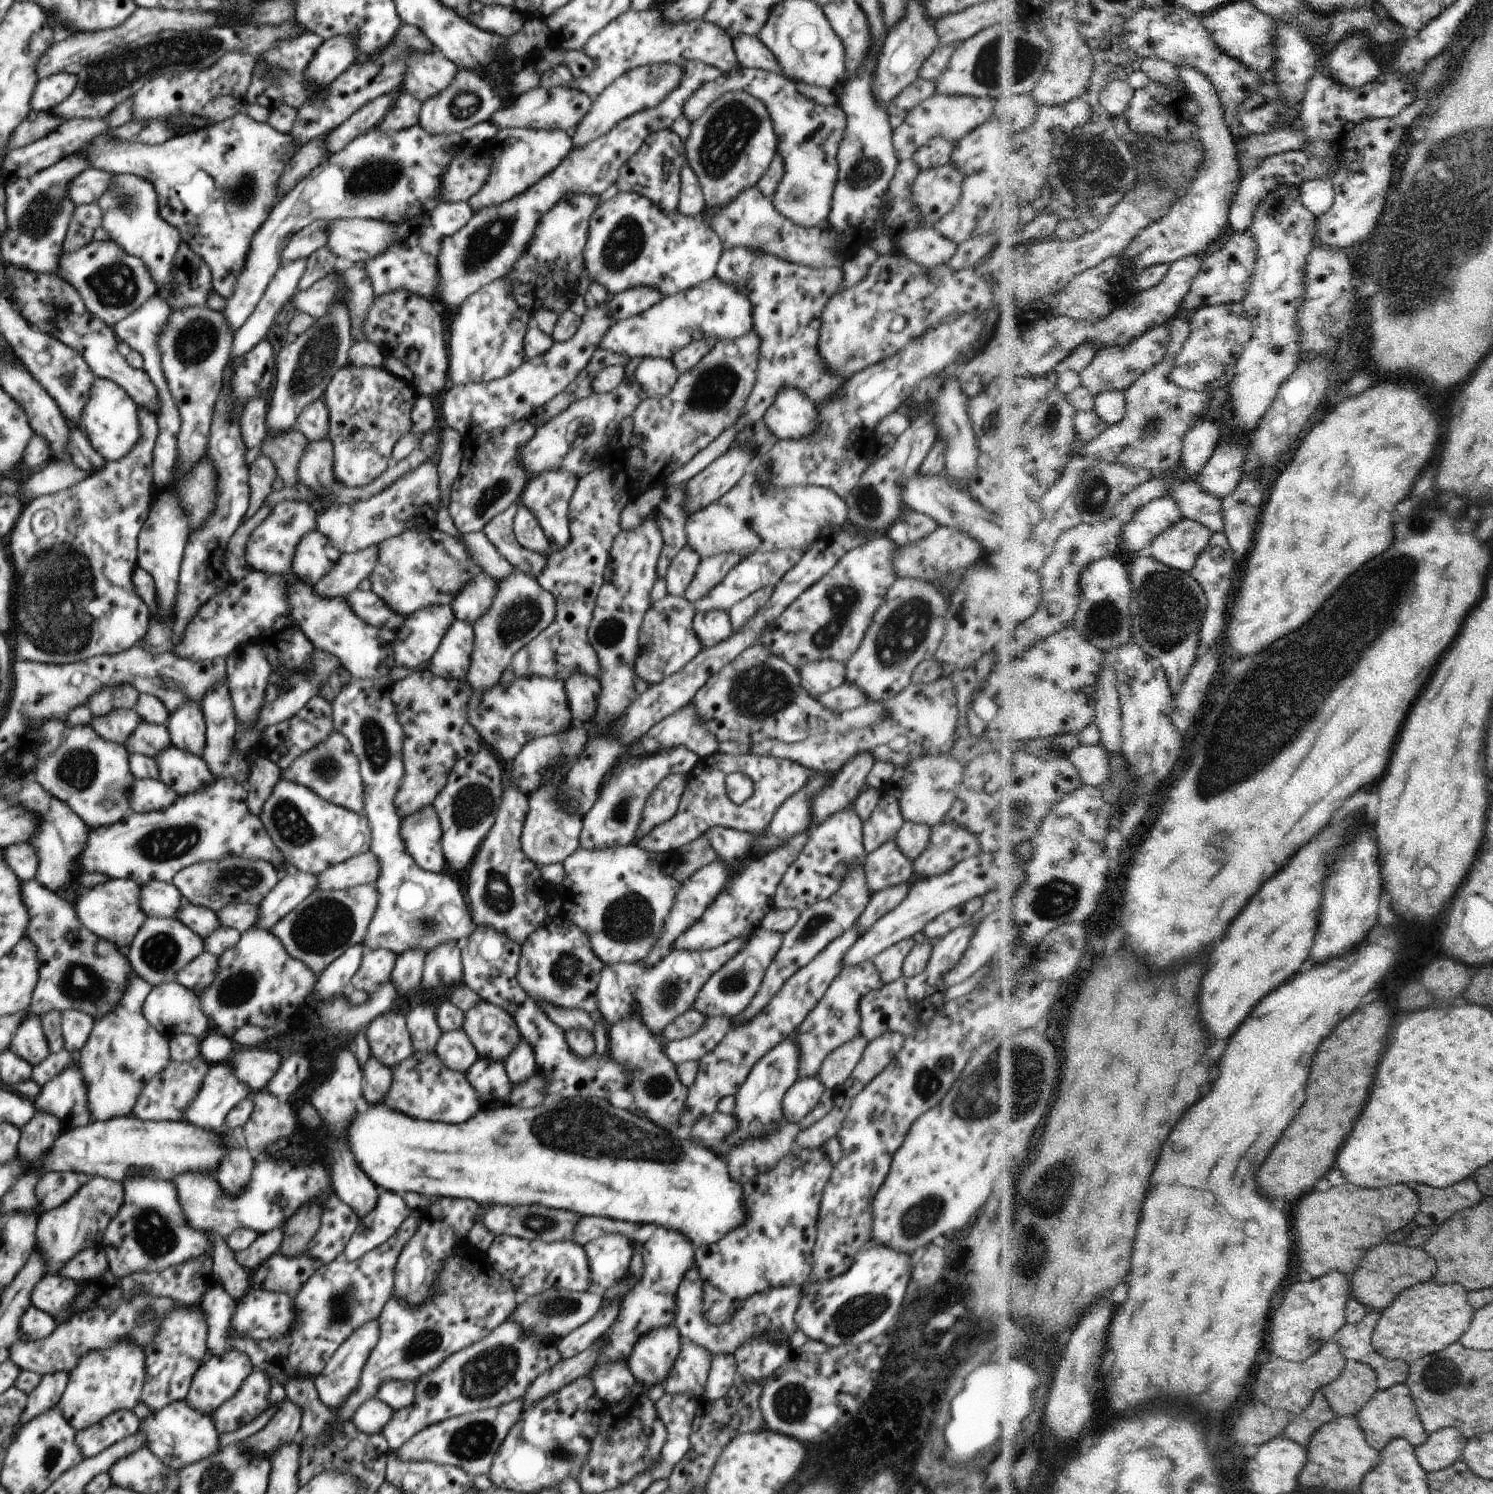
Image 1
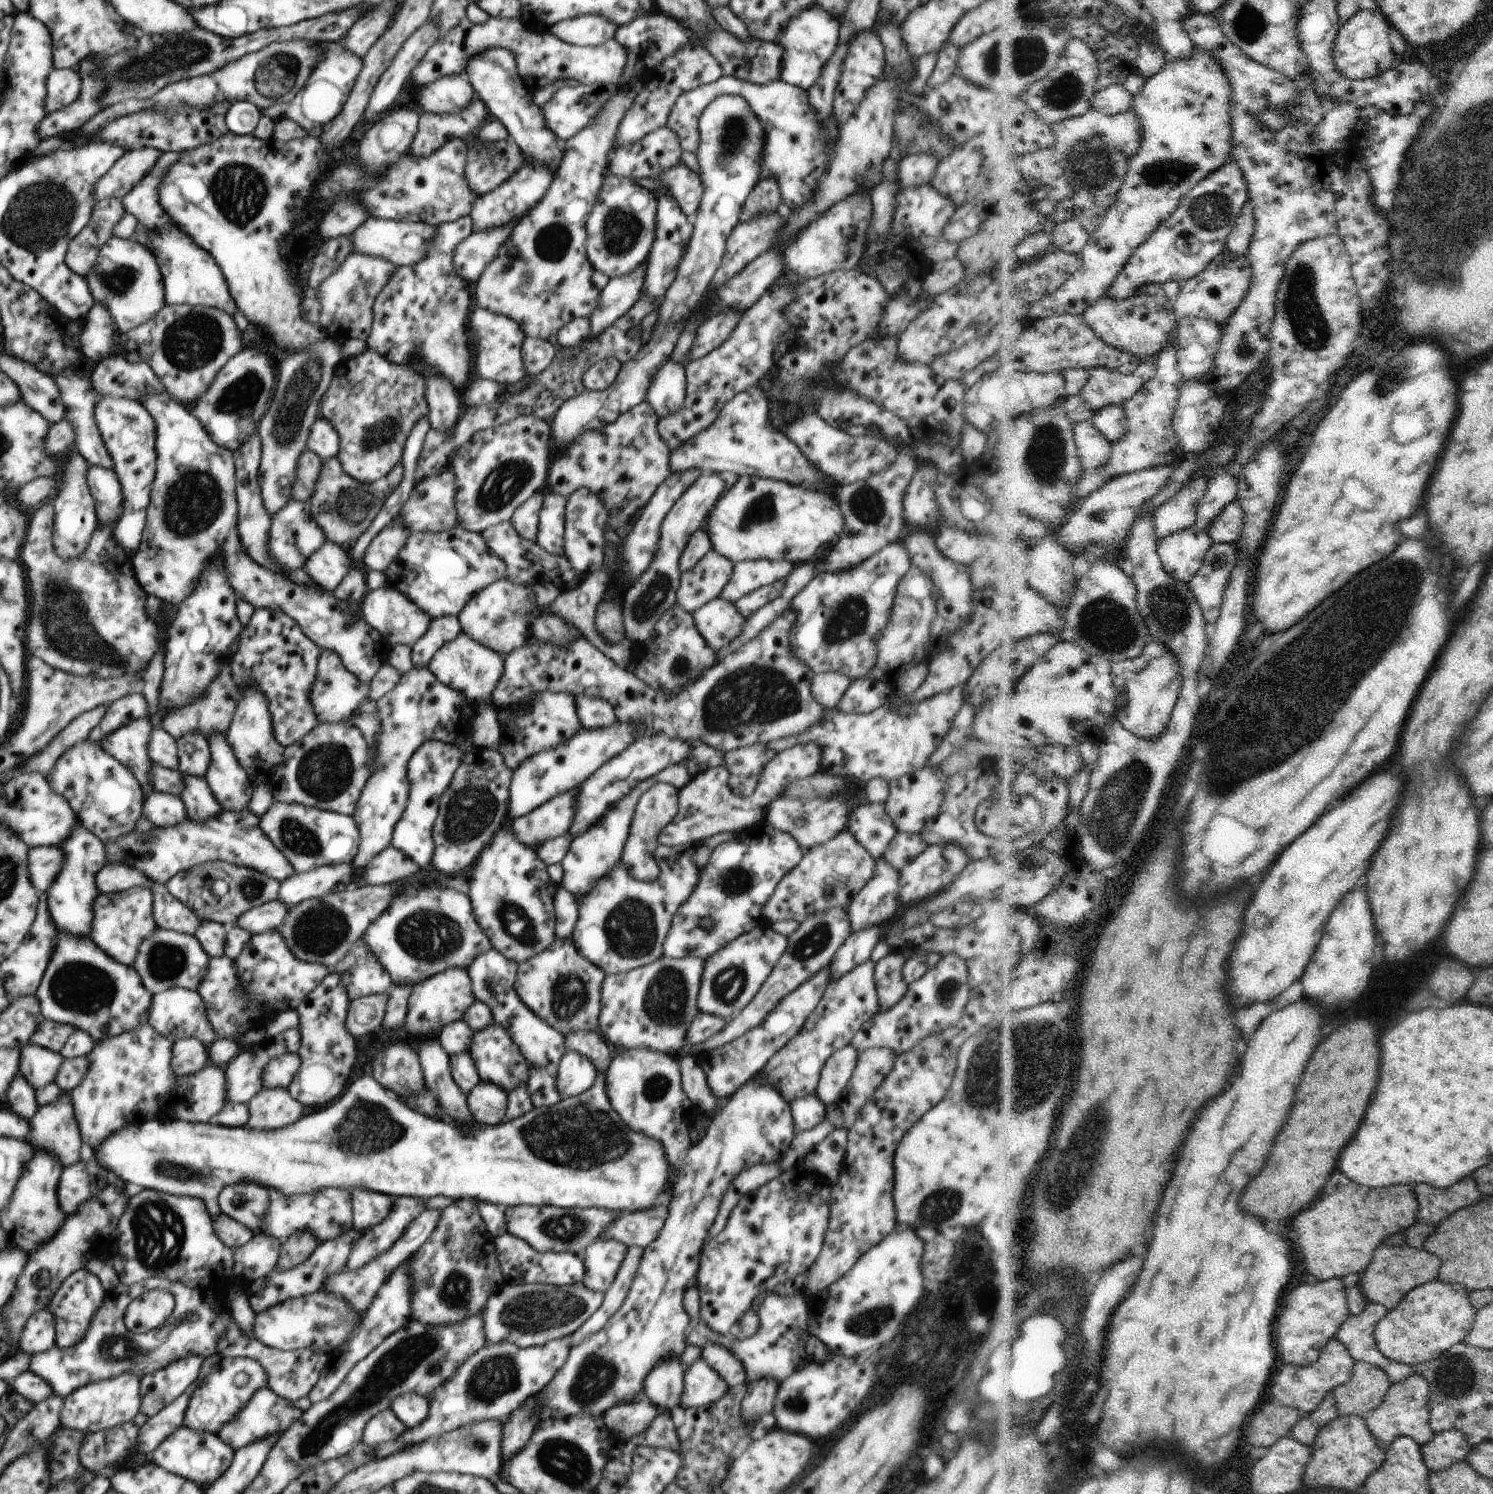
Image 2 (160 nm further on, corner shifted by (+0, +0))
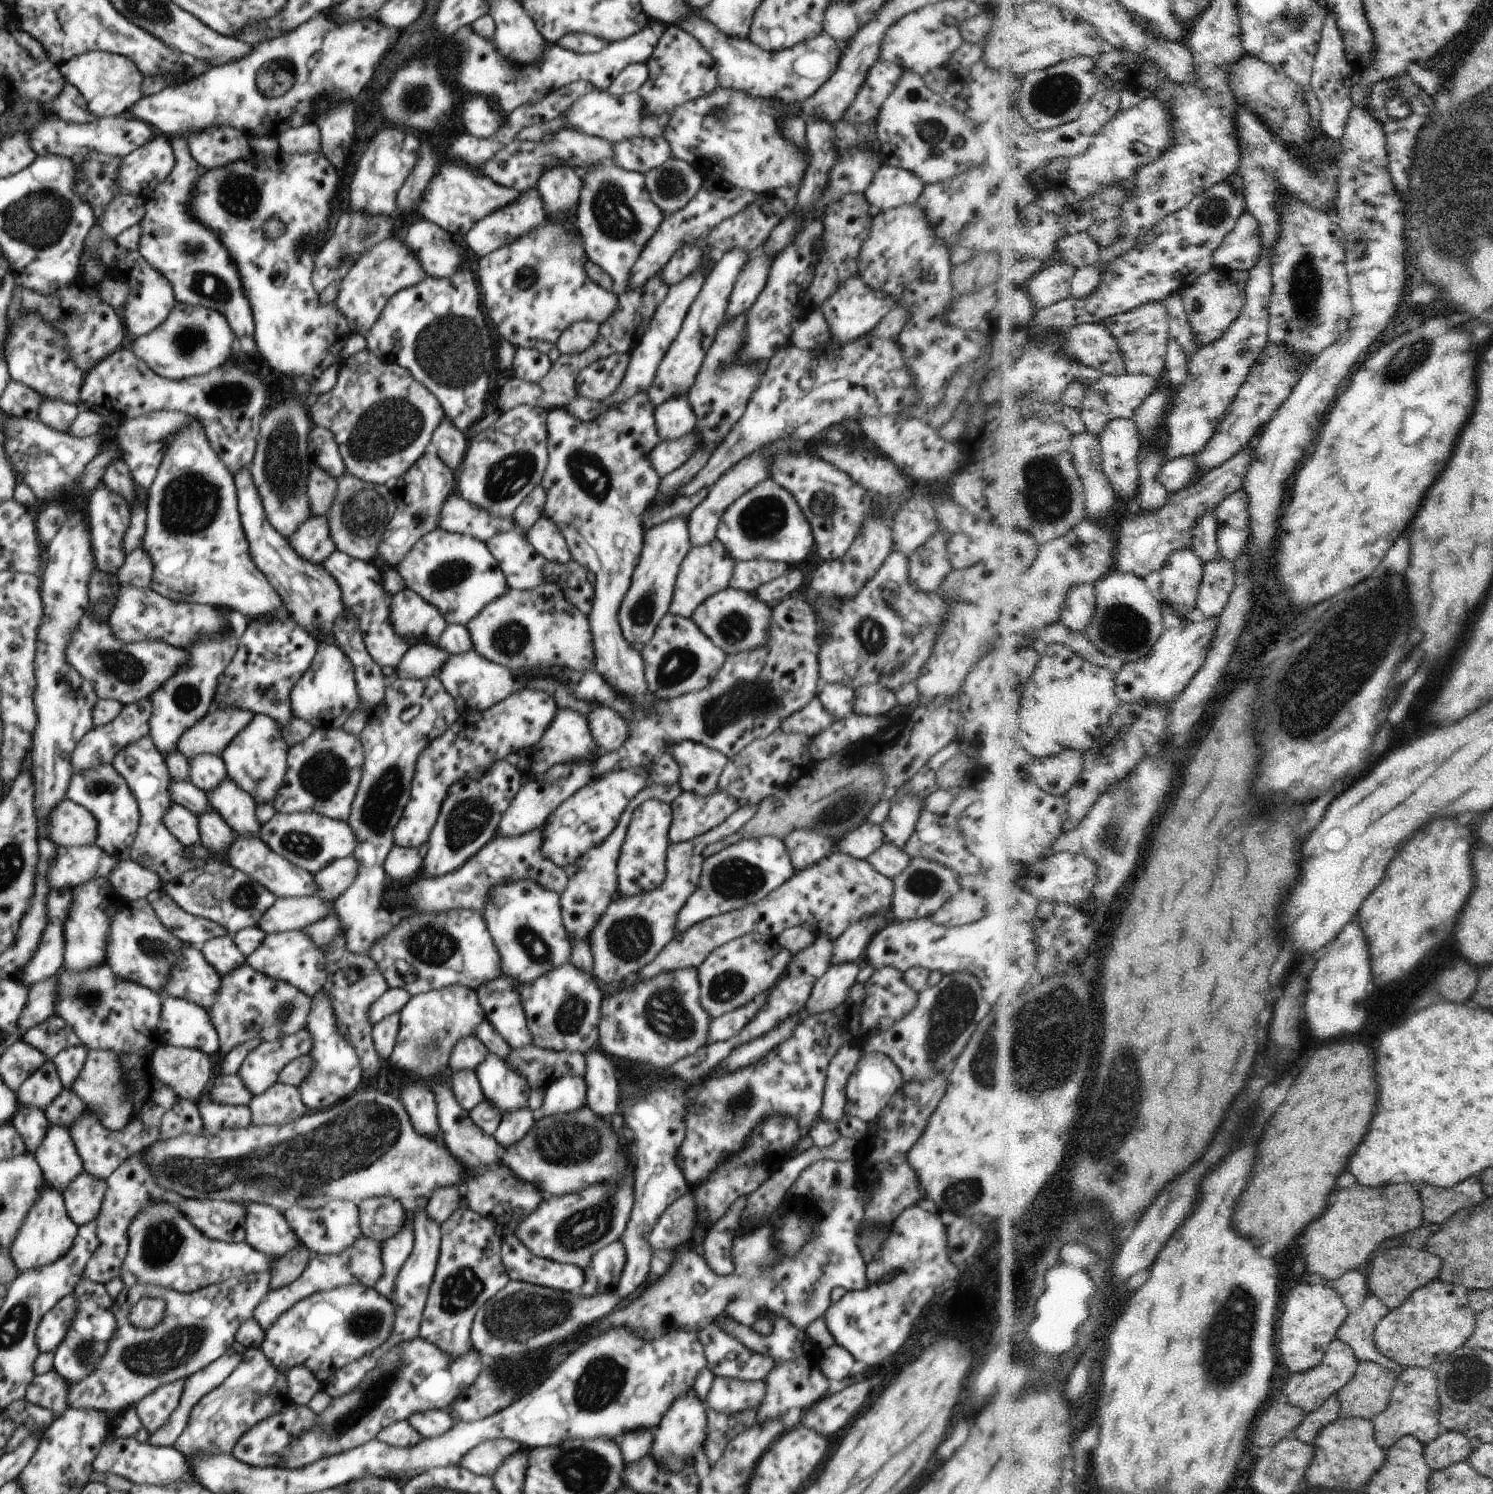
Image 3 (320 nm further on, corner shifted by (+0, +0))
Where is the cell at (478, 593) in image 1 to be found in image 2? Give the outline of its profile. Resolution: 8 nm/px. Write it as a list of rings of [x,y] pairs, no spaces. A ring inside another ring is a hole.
[[[507,578],[483,588],[457,614],[462,632],[476,642],[496,651],[502,658],[514,653],[524,645],[550,643],[559,649],[566,649],[583,635],[579,628],[565,621],[559,614],[551,613],[549,606],[540,606],[534,591],[528,585],[512,584]]]

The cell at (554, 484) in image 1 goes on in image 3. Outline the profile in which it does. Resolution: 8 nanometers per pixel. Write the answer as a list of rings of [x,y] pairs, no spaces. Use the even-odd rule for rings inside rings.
[[[542,516],[529,531],[526,532],[528,542],[534,546],[538,554],[546,560],[556,563],[566,563],[570,560],[570,548],[556,526],[554,520]]]

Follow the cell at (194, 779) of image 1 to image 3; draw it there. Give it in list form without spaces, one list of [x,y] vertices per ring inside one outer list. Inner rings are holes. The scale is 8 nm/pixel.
[[[213,807],[206,810],[204,814],[198,813],[197,817],[198,830],[204,848],[214,858],[218,858],[218,861],[222,861],[224,854],[228,852],[228,848],[234,842],[235,834]]]

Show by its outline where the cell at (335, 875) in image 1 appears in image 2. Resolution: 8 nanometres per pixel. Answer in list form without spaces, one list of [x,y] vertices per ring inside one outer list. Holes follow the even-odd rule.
[[[391,844],[365,866],[363,879],[368,885],[392,884],[412,879],[419,870],[419,866],[404,851]]]

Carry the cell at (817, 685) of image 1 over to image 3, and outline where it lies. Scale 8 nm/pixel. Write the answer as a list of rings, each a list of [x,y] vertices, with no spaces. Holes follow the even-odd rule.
[[[821,683],[817,694],[820,704],[836,721],[842,720],[853,713],[854,691],[846,684]]]

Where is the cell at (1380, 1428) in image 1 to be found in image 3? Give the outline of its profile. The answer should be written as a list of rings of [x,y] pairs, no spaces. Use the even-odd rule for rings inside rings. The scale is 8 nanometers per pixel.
[[[1407,1369],[1396,1385],[1391,1405],[1386,1412],[1376,1417],[1375,1429],[1380,1446],[1391,1449],[1403,1438],[1417,1436],[1425,1445],[1431,1445],[1443,1435],[1443,1398],[1440,1394],[1440,1379],[1430,1369]]]

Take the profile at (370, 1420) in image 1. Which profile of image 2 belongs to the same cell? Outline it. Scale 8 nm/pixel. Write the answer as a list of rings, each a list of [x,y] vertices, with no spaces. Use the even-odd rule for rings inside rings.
[[[383,1410],[367,1422],[363,1432],[363,1442],[373,1447],[380,1443],[396,1441],[406,1430],[407,1426],[398,1420],[392,1410]]]

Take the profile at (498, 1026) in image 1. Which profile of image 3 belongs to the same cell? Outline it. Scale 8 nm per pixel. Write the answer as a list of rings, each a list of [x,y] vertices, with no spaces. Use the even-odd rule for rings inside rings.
[[[488,1051],[486,1060],[475,1071],[485,1100],[492,1102],[500,1114],[526,1107],[531,1093],[526,1079],[512,1071],[506,1060]]]

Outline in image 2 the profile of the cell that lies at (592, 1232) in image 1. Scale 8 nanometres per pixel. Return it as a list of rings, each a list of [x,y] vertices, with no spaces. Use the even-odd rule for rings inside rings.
[[[652,1206],[642,1212],[624,1214],[618,1218],[600,1238],[610,1238],[623,1242],[627,1247],[647,1247],[648,1242],[654,1242],[666,1222],[668,1208],[666,1206]]]

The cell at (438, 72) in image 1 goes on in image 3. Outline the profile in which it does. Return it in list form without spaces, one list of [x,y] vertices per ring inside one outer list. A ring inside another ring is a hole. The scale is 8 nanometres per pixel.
[[[472,96],[462,104],[462,124],[468,134],[490,138],[504,126],[504,118],[496,110],[488,108],[486,98]]]

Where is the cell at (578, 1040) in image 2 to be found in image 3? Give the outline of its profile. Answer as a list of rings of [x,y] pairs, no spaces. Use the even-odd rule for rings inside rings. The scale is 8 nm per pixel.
[[[584,1052],[584,1060],[588,1064],[586,1069],[586,1084],[588,1084],[588,1092],[586,1092],[586,1106],[592,1109],[592,1112],[598,1116],[598,1118],[608,1118],[615,1114],[616,1106],[619,1104],[619,1081],[618,1070],[616,1070],[616,1064],[604,1056],[604,1052]]]

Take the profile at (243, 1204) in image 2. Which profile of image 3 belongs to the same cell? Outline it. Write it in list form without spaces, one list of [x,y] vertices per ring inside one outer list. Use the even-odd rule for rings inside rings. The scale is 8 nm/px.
[[[248,1202],[244,1212],[245,1242],[258,1252],[272,1256],[274,1261],[301,1243],[274,1206]]]

